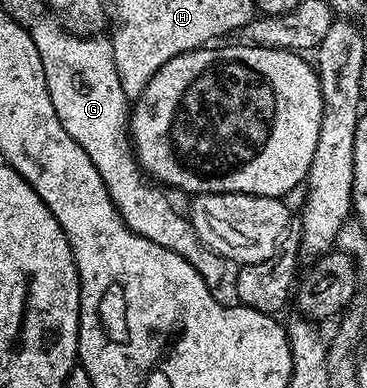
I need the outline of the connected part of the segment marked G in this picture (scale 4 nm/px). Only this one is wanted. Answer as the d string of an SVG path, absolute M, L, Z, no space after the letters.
M43 19L36 22L30 29L30 34L36 43L36 51L40 51L40 63L44 63L44 79L48 79L48 95L52 95L52 107L56 107L56 115L64 131L68 131L68 135L72 135L72 139L76 139L76 143L84 147L88 159L92 159L92 167L96 167L96 171L99 172L99 177L103 180L103 185L122 222L136 235L152 239L152 243L160 243L160 247L168 251L176 251L176 255L180 255L188 263L192 263L192 267L196 267L196 275L200 275L200 279L204 279L206 285L218 287L226 277L227 262L198 238L183 214L172 211L163 190L147 178L134 160L134 150L128 136L128 99L124 95L124 87L120 87L120 75L116 75L116 59L112 55L111 42L107 38L105 41L105 36L102 35L70 33L58 19Z

